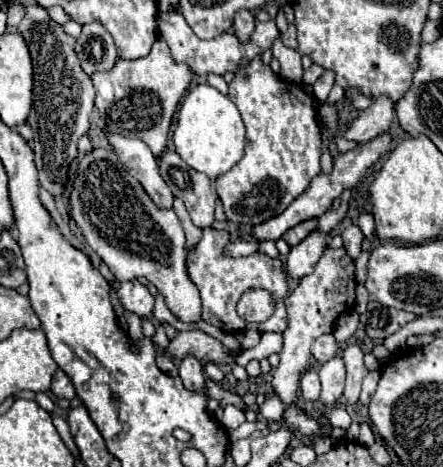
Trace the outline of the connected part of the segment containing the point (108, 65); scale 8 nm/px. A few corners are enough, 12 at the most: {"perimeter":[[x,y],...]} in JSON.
{"perimeter":[[98,21],[82,27],[76,53],[88,75],[118,59],[112,35]]}

